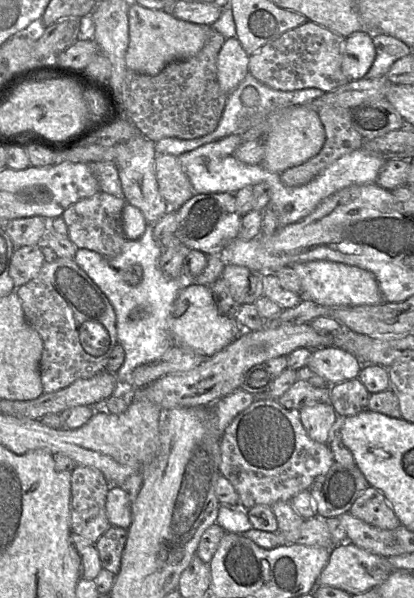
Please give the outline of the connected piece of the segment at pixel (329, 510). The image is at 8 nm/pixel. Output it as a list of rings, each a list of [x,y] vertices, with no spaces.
[[[334,462],[325,474],[315,478],[309,491],[316,505],[317,516],[330,518],[348,512],[369,486],[356,464]]]

